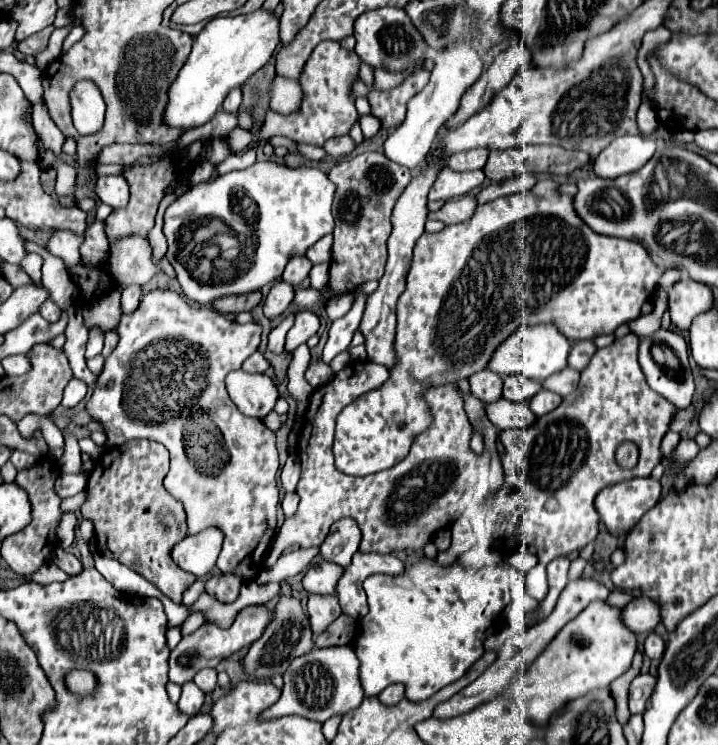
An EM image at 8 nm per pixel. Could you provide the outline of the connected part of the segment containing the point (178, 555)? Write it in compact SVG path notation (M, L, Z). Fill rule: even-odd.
M210 526L194 536L186 536L184 540L180 540L172 550L172 558L182 570L192 572L198 578L206 576L216 566L222 540L224 540L222 530Z

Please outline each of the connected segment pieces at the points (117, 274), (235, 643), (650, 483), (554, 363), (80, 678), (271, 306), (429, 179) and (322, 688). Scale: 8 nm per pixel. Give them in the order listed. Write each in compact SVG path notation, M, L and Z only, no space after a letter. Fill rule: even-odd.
M132 234L120 240L110 242L108 270L114 282L114 290L124 290L130 284L146 284L156 272L164 272L170 277L175 276L171 264L162 257L162 262L156 266L150 260L150 244L144 236Z
M252 604L252 606L246 606L242 608L232 626L230 628L220 628L216 622L206 622L202 624L196 632L192 634L186 634L182 636L182 640L178 642L178 646L170 652L170 672L168 672L168 678L176 684L186 684L190 682L198 670L202 668L216 668L224 658L230 658L232 654L240 652L242 648L248 648L250 644L254 644L262 634L264 630L268 628L268 624L274 620L274 610L266 608L264 604Z
M652 476L632 478L604 488L594 504L606 528L620 536L630 532L630 528L660 500L660 494L662 486Z
M538 324L538 326L520 326L514 336L508 336L506 342L500 344L498 352L494 354L494 360L490 360L488 368L496 374L522 374L526 378L544 382L554 372L560 372L568 366L568 352L570 352L570 340L562 336L552 324Z
M72 672L72 676L66 676L66 686L70 690L74 690L76 694L88 694L94 690L94 676L90 676L90 672Z
M278 280L274 282L274 286L270 288L270 294L264 300L264 316L268 320L280 316L292 302L292 294L294 294L294 286Z
M430 164L430 168L422 174L414 174L410 184L406 186L406 190L402 192L402 196L398 198L394 212L392 212L392 234L388 238L388 262L386 262L386 274L380 278L380 286L374 294L368 296L366 300L366 308L362 314L362 322L358 326L358 330L362 332L362 336L366 338L366 350L370 352L370 360L376 364L384 364L386 368L390 368L390 364L394 364L394 354L390 352L390 344L394 344L394 308L396 308L396 300L404 290L406 284L406 274L410 270L410 260L412 260L412 248L416 244L416 240L424 234L424 222L426 222L426 196L428 190L432 186L432 182L436 180L436 174L440 170L440 164Z
M350 646L312 648L308 654L294 658L284 672L284 690L280 700L260 714L260 720L272 720L288 714L298 714L310 720L326 722L332 714L346 714L362 702L364 692L358 676L358 658Z

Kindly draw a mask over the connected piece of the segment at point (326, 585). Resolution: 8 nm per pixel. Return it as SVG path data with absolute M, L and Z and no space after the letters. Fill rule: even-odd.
M322 562L322 564L314 564L308 568L308 572L302 578L302 588L308 594L320 594L320 596L328 596L336 592L336 582L340 580L344 568L330 564L330 562Z

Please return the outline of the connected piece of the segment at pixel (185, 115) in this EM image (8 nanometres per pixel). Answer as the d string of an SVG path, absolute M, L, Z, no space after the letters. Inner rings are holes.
M262 8L242 16L218 16L210 20L194 38L188 60L168 88L168 104L162 112L162 124L168 128L190 130L210 122L228 92L234 86L242 86L254 72L258 72L274 54L278 42L278 20L272 12Z

